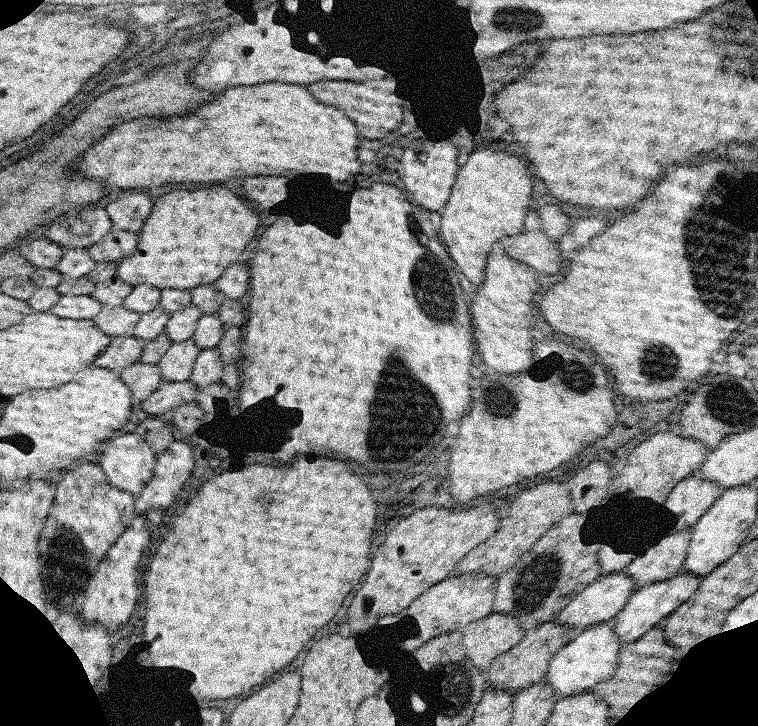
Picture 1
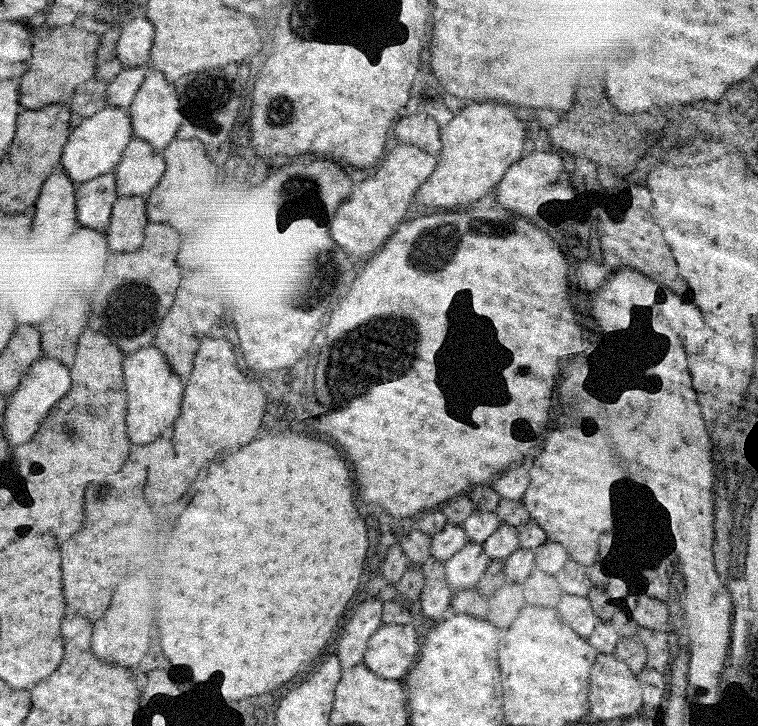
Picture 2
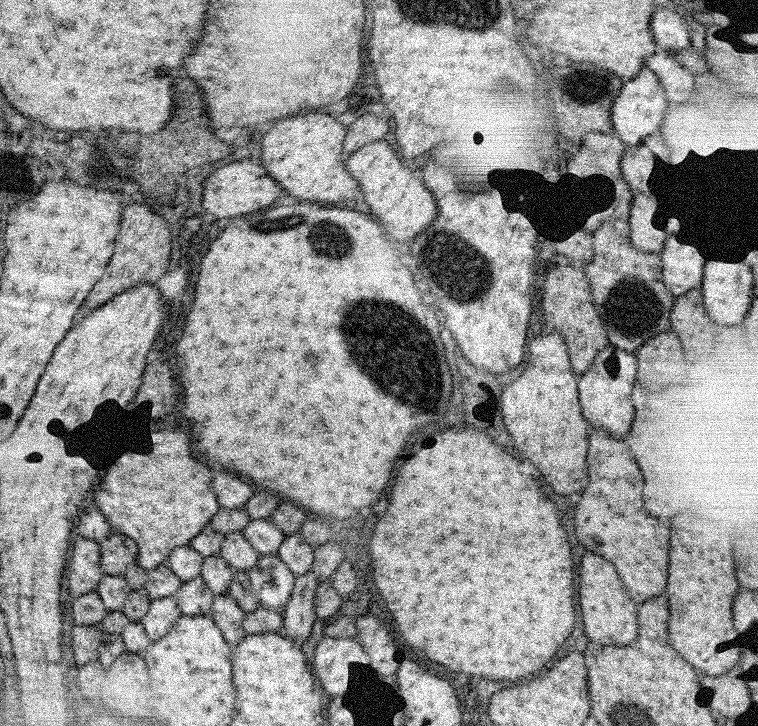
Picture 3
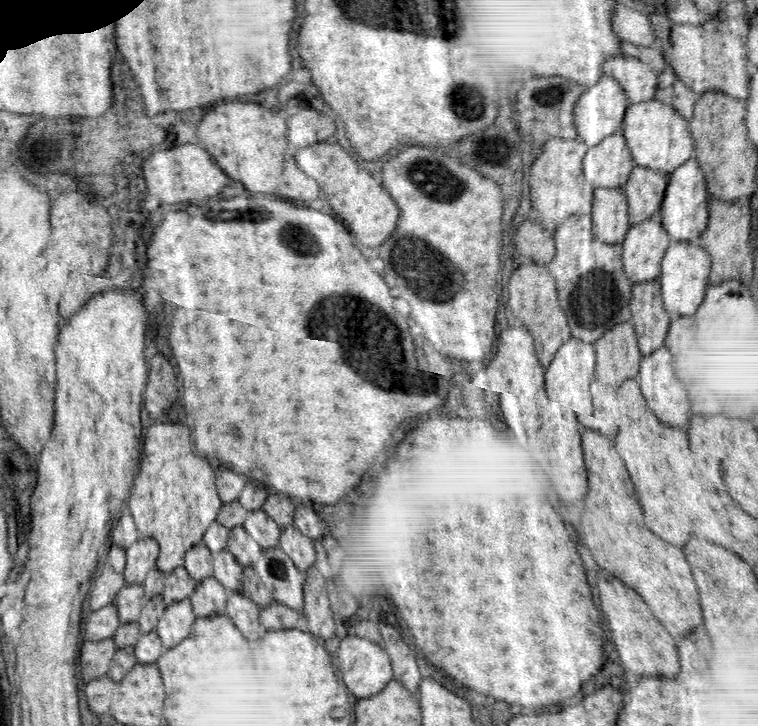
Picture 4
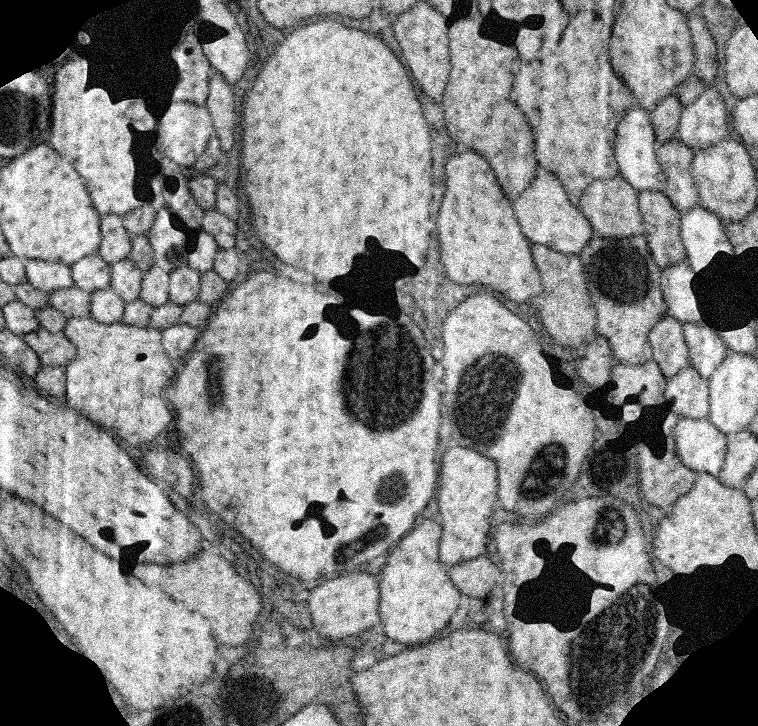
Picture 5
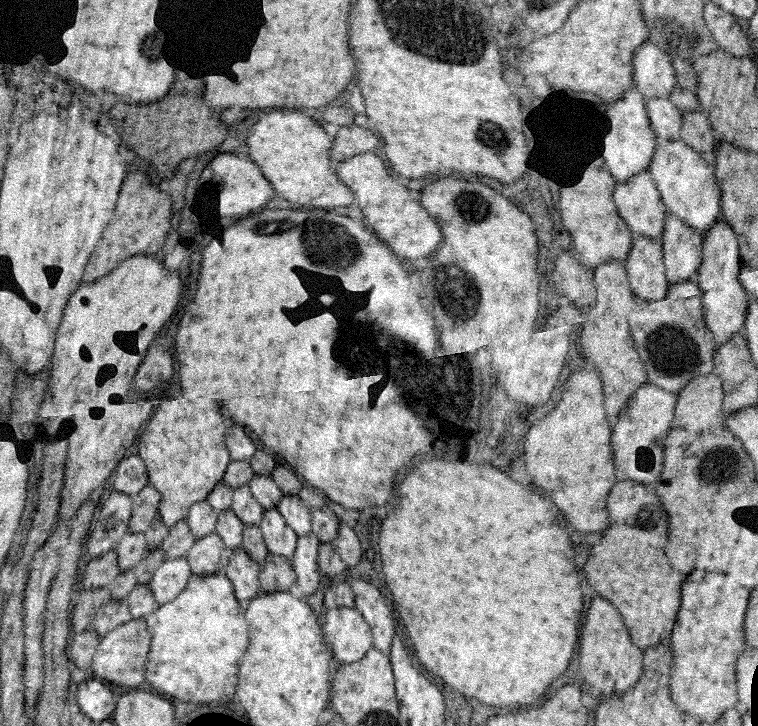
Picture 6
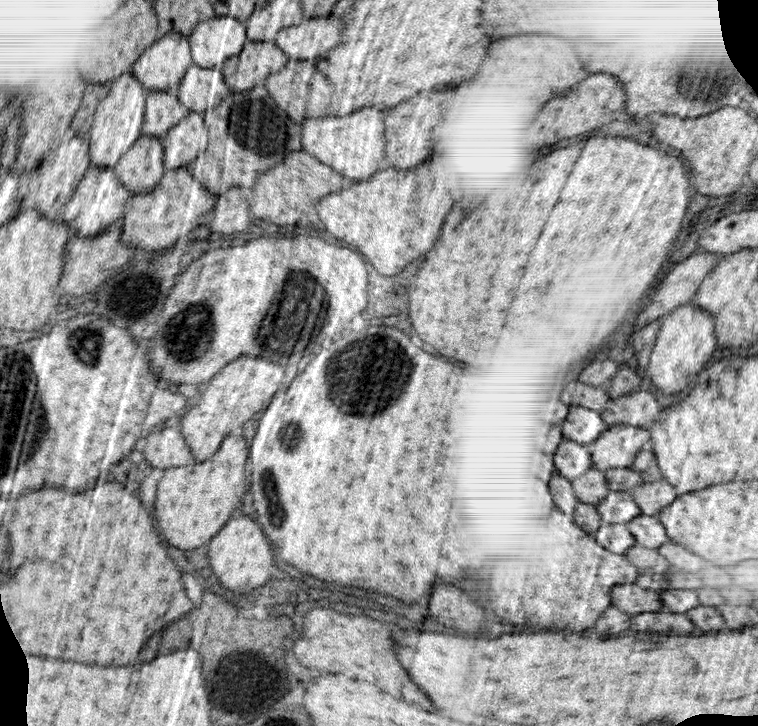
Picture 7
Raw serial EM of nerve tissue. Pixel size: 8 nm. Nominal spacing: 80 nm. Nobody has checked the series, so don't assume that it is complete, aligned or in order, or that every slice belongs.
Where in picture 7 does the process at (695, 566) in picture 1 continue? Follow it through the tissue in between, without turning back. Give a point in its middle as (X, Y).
(116, 121)

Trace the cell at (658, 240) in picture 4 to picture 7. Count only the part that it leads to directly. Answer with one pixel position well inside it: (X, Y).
(199, 88)

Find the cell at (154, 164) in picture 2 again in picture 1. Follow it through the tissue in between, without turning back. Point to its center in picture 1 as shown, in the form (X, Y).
(690, 500)

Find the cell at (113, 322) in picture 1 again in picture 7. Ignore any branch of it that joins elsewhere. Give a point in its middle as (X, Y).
(649, 531)

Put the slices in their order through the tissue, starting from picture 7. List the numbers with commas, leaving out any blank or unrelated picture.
7, 5, 4, 3, 2, 6, 1

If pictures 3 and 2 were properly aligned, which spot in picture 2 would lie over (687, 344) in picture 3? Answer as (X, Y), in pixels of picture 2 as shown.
(75, 339)

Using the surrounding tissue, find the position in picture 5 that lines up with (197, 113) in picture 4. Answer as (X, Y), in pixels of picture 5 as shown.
(400, 646)

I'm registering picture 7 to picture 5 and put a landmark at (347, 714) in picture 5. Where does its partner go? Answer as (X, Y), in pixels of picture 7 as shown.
(163, 635)

